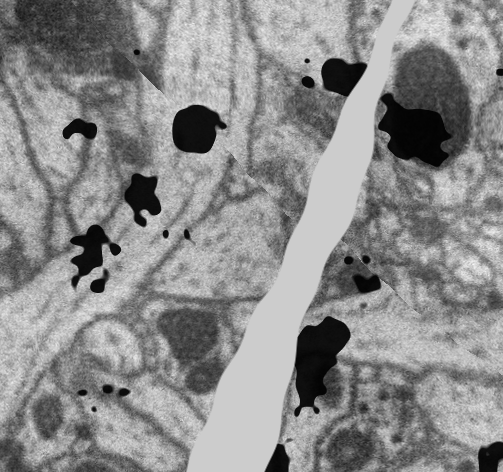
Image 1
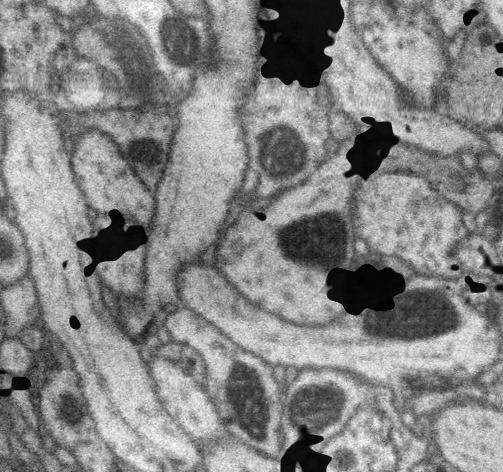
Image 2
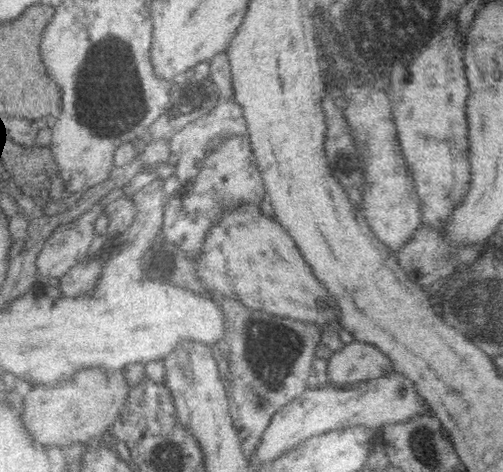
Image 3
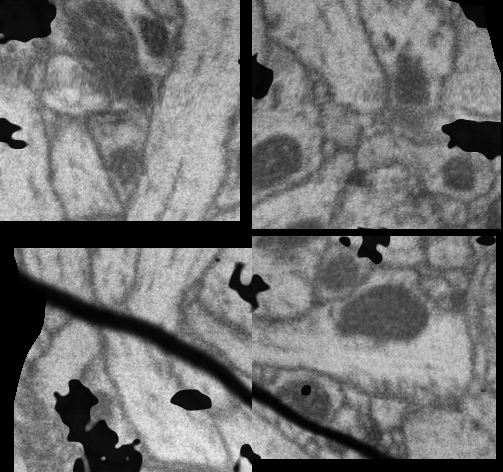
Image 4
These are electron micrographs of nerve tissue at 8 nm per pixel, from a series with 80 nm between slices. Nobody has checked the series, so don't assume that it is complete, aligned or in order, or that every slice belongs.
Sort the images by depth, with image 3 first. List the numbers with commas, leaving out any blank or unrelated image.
3, 1, 4, 2

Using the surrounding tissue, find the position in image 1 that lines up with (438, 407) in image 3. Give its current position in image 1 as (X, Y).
(28, 381)

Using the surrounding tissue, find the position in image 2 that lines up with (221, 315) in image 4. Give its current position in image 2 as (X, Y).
(227, 290)

